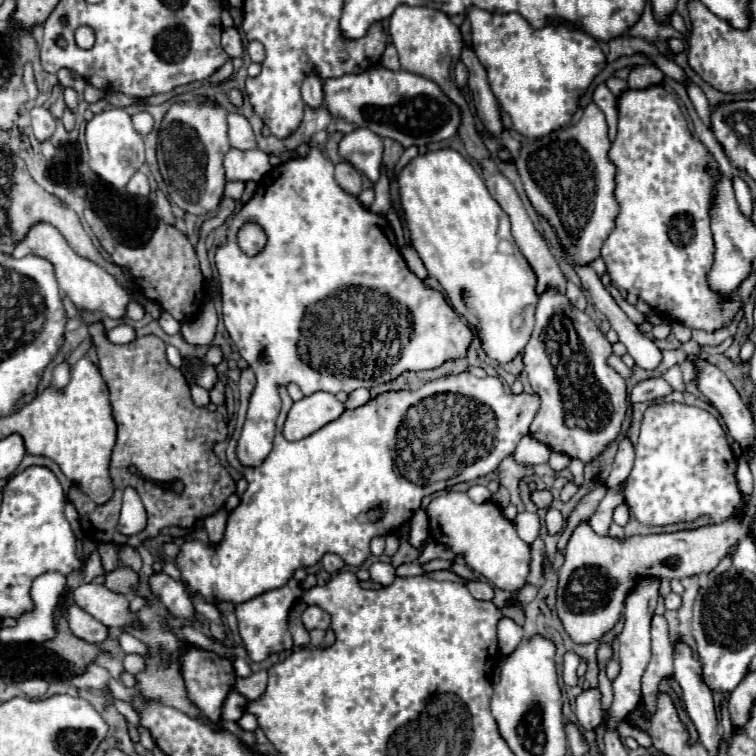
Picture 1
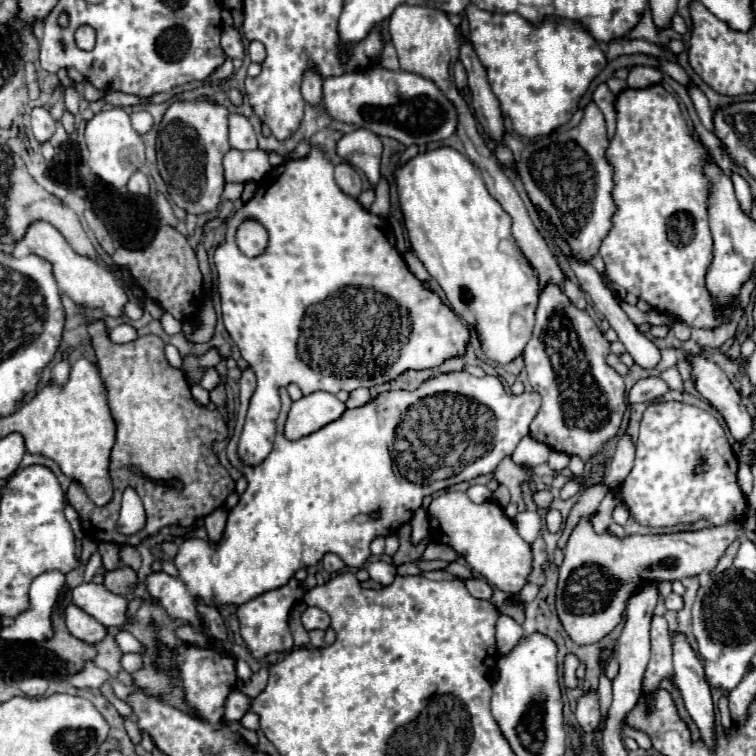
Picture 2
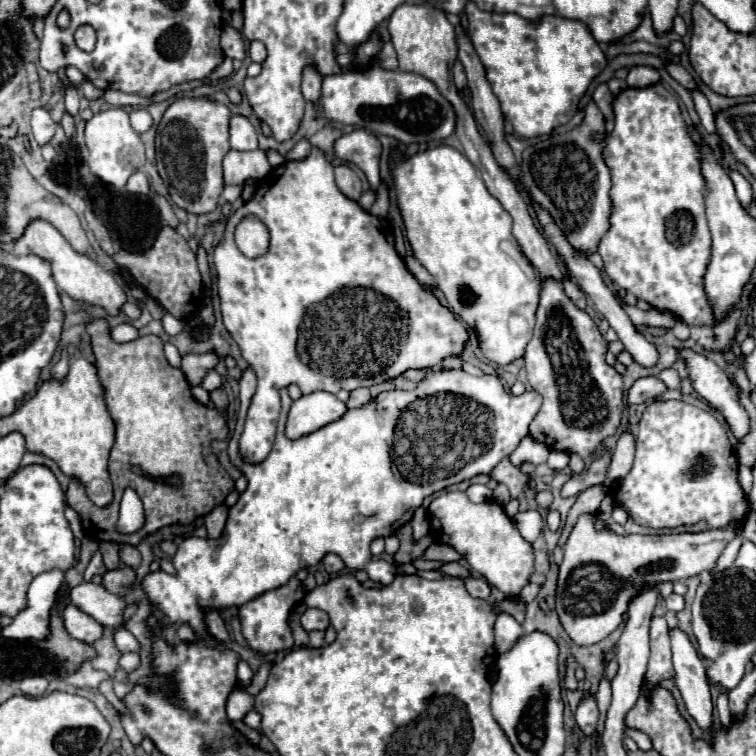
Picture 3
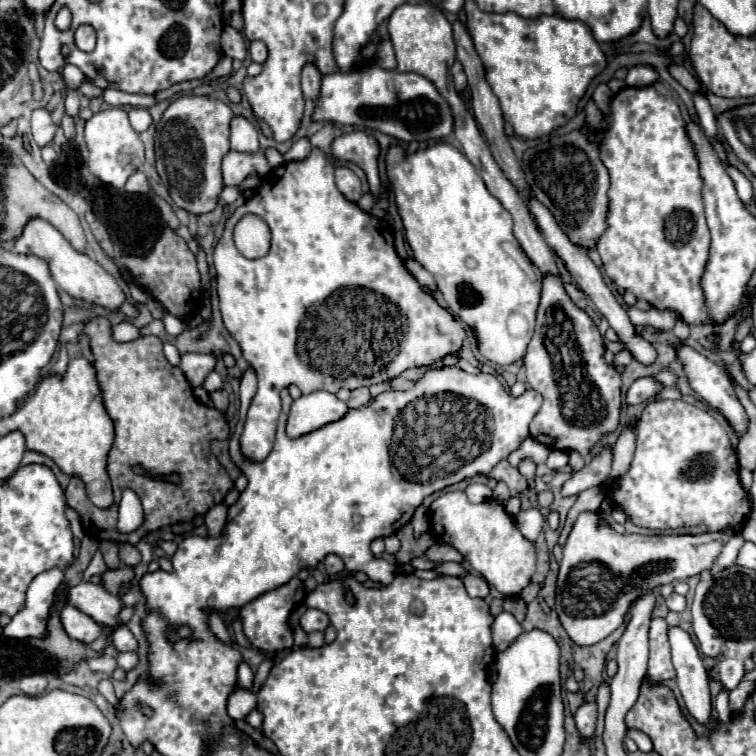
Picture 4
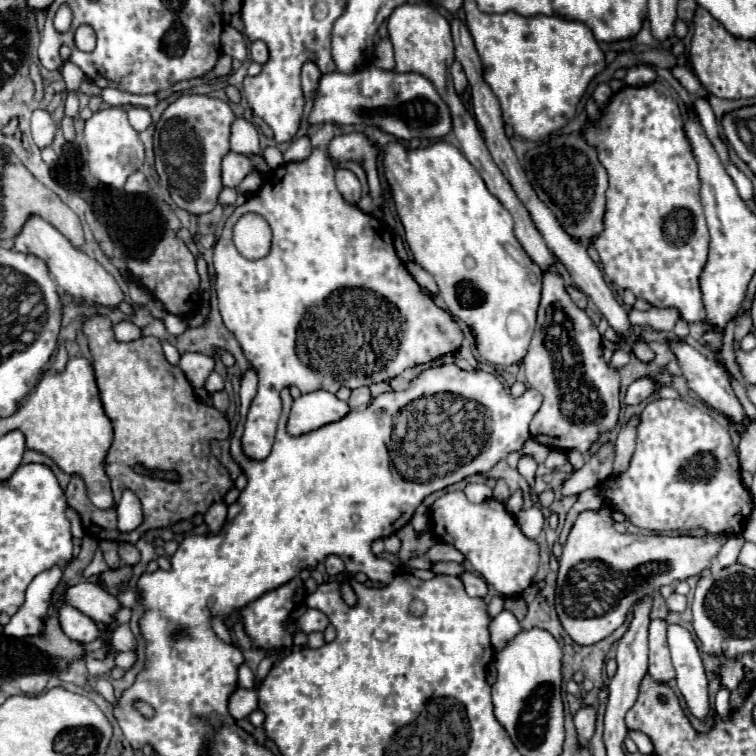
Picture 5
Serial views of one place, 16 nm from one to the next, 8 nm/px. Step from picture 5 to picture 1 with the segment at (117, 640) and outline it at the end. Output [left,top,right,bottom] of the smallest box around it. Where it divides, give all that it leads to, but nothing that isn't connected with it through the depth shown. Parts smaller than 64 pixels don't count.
[120,632,150,658]

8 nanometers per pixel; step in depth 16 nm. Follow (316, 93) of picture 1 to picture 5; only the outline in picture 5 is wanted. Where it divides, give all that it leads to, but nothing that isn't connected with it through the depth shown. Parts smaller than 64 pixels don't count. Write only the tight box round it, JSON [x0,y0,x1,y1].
[302,62,320,100]

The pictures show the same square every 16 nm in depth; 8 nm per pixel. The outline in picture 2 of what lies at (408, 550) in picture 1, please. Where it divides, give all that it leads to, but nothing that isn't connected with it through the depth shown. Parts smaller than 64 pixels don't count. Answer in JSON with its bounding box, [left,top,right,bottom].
[392,523,428,566]

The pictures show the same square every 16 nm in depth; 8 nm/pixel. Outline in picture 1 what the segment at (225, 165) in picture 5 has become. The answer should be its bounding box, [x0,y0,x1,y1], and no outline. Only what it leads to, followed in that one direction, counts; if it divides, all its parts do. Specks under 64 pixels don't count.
[224,148,270,182]

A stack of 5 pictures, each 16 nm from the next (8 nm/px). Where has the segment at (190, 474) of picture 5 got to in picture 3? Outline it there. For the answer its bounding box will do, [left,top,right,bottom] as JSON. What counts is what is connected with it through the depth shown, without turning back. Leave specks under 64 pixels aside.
[66,318,234,546]

